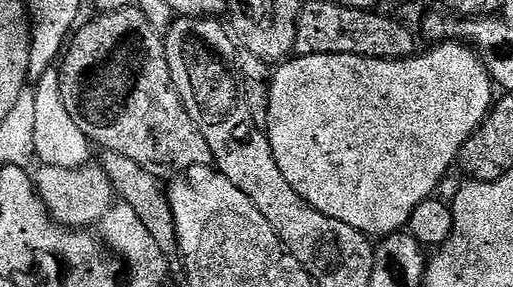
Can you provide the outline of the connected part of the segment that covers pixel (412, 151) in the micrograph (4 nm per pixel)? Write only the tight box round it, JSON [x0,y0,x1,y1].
[265,43,496,237]

